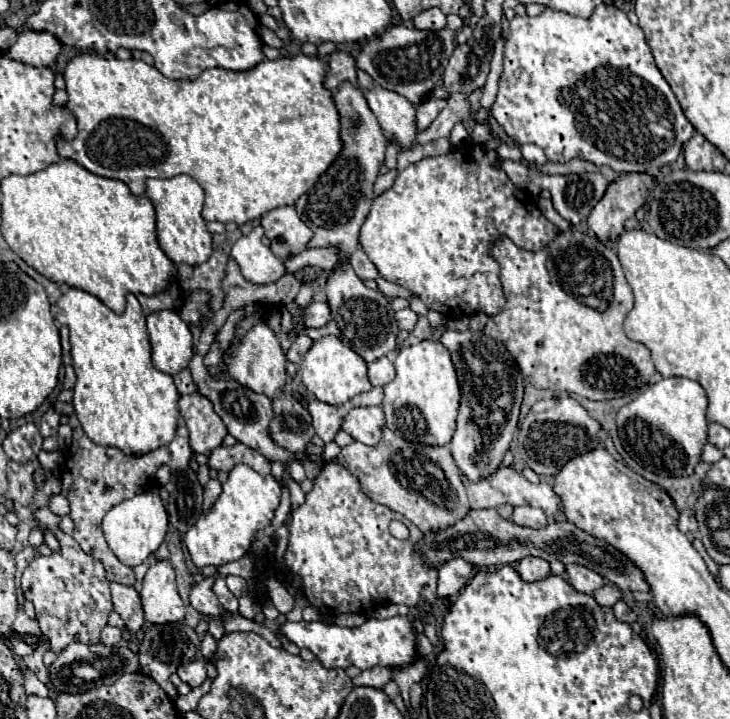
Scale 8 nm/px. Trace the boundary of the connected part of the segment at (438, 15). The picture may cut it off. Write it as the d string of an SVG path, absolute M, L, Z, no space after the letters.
M429 8L413 18L419 30L441 30L447 26L447 16L439 8Z

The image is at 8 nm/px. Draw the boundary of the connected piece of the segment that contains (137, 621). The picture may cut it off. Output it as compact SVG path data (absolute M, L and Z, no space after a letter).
M111 582L111 598L113 610L123 618L127 630L137 632L143 626L143 606L137 590L133 586Z

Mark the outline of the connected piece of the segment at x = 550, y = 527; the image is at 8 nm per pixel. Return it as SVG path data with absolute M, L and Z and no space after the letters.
M493 508L469 510L469 514L463 520L457 520L453 528L445 528L441 532L425 532L423 538L413 546L413 550L429 568L437 568L443 562L449 562L453 558L463 558L481 568L515 564L525 556L537 556L547 562L561 560L563 564L587 566L595 570L597 574L601 574L611 584L619 586L621 590L649 592L649 584L643 572L623 552L613 548L609 542L583 532L581 528L577 528L575 524L567 520L551 520L545 528L533 530L533 528L523 528L523 526L513 524L511 520L501 518L497 510Z

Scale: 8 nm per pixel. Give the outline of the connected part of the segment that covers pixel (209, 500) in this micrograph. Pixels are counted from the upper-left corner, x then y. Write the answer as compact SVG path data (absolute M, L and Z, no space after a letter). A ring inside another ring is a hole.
M210 479L209 482L207 482L203 490L203 508L205 508L205 510L211 508L211 504L217 500L217 496L219 496L221 490L222 484L218 479Z

